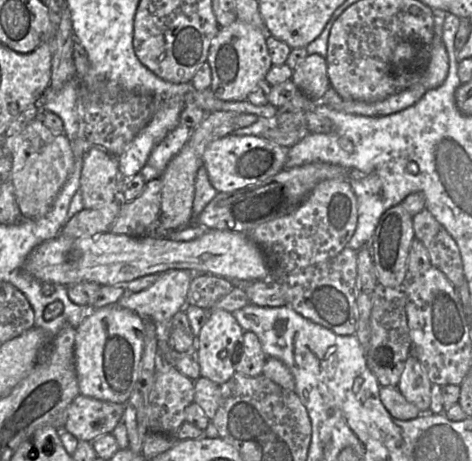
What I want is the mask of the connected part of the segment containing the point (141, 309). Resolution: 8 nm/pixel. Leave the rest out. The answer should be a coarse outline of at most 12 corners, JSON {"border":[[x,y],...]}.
{"border":[[160,273],[149,288],[117,305],[153,321],[159,331],[187,305],[193,275]]}

